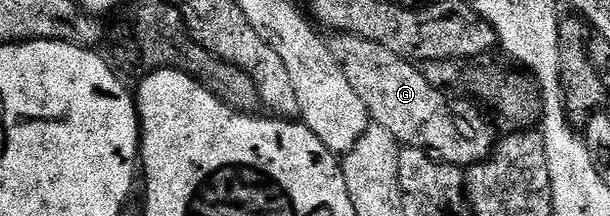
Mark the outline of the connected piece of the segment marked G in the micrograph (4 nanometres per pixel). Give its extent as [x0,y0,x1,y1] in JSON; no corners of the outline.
[328,34,495,166]

